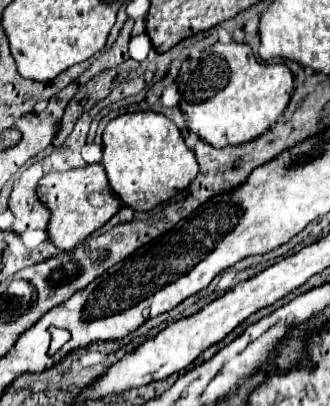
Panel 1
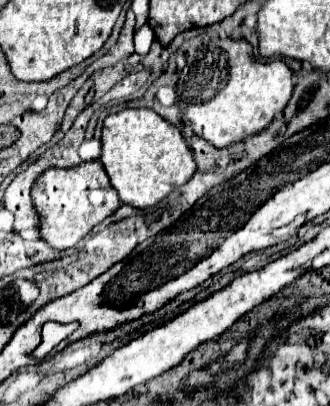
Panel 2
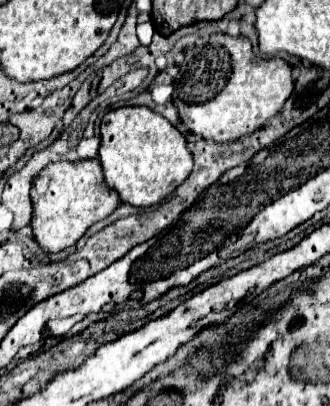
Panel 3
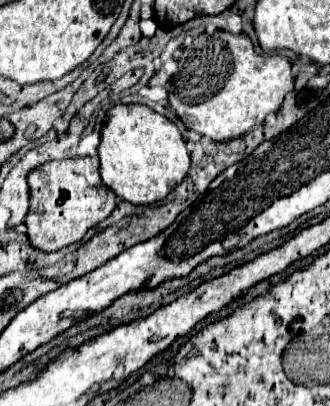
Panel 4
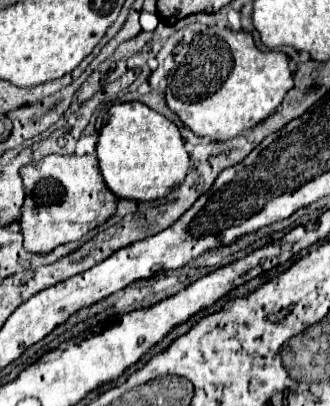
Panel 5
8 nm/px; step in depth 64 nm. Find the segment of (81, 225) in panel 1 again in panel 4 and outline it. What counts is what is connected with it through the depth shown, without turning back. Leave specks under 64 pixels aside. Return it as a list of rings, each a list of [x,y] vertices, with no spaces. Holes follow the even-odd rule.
[[[98,156],[46,162],[44,166],[30,172],[28,184],[30,184],[30,212],[28,212],[24,224],[28,226],[28,238],[30,238],[32,246],[42,252],[58,252],[60,248],[66,248],[66,246],[82,240],[84,234],[92,226],[106,220],[110,216],[110,212],[116,208],[116,194],[102,184]]]

